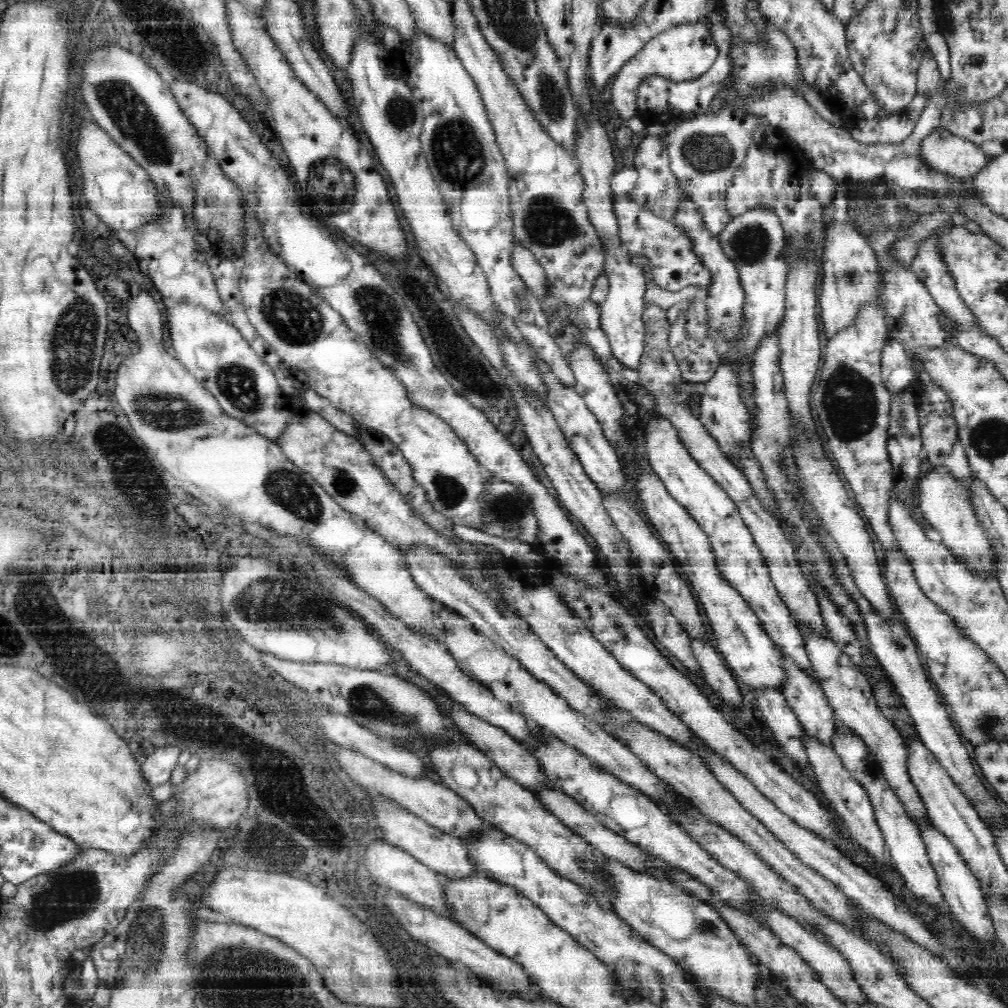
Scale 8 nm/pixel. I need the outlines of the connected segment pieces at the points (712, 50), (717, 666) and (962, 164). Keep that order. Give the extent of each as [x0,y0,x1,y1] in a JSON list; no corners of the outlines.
[[612,20,718,119],[691,639,743,710],[920,125,993,179]]

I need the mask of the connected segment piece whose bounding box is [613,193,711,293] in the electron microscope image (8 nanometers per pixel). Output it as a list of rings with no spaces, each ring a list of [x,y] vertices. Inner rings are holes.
[[[630,193],[622,196],[614,195],[613,205],[625,251],[629,254],[646,256],[649,260],[642,268],[647,283],[654,283],[672,293],[681,292],[688,285],[697,285],[706,292],[711,285],[711,272],[698,258],[690,239],[678,230],[674,223],[655,216],[649,210],[644,210],[642,205],[638,205],[630,197]]]

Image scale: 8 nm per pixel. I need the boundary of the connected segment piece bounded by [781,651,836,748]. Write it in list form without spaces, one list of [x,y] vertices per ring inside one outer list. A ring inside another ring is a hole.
[[[781,651],[781,654],[783,655],[783,665],[786,666],[787,675],[787,682],[783,686],[782,694],[788,706],[796,713],[804,732],[808,733],[808,737],[812,737],[816,741],[822,741],[824,745],[832,748],[834,734],[836,733],[836,718],[834,718],[834,711],[823,694],[823,688],[818,681],[812,680],[808,673],[804,673],[804,669],[800,669],[796,665],[796,661],[792,661],[792,657],[788,657],[784,651]]]

